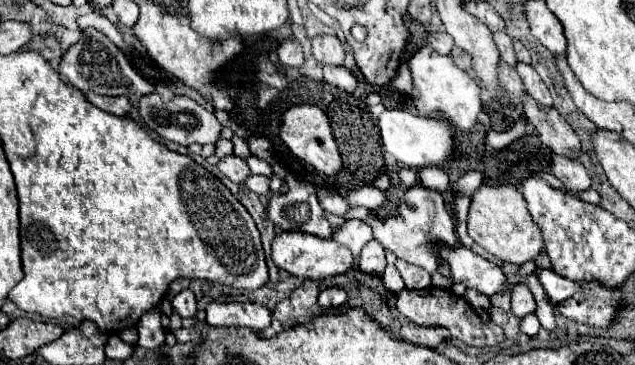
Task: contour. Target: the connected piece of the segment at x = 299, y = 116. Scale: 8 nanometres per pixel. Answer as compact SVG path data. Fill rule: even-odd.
M301 104L293 105L282 116L280 124L280 138L286 142L286 146L292 150L294 156L304 160L306 164L314 166L316 170L334 176L338 170L342 169L342 158L338 154L336 141L330 128L330 122L326 114L318 106Z

